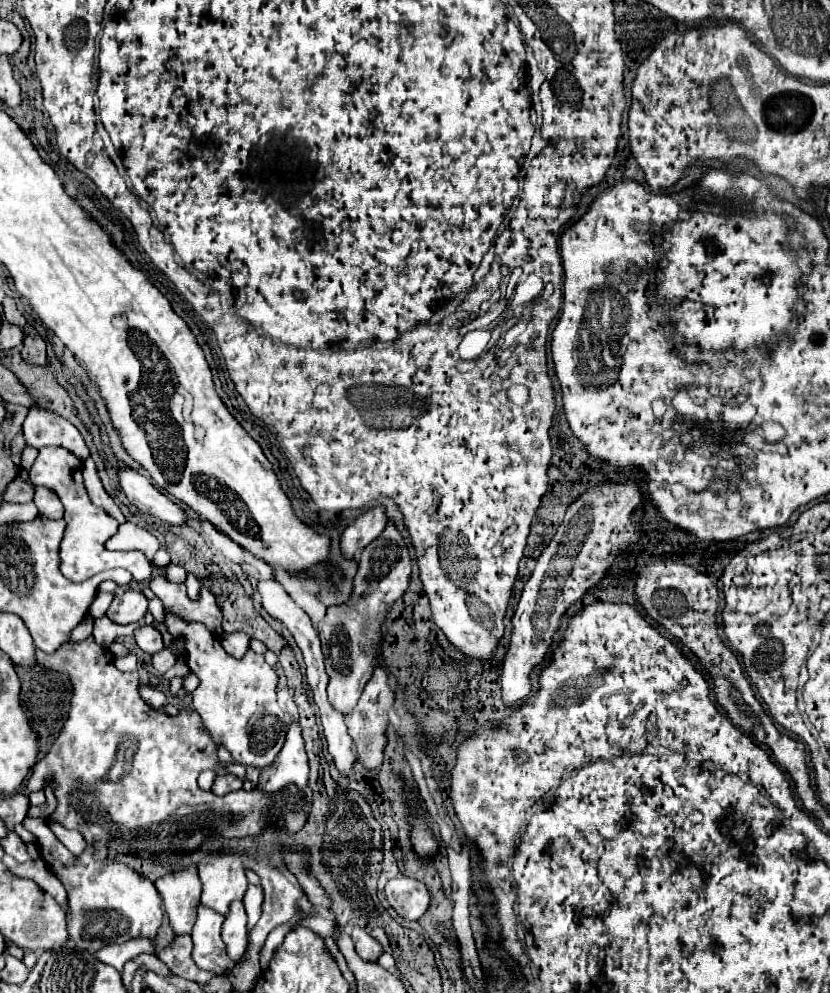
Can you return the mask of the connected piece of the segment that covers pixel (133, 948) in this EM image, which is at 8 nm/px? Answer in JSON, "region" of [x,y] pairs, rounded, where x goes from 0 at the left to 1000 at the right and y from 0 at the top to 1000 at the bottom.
{"region":[[[175,944],[161,945],[157,949],[149,949],[149,951],[130,951],[125,953],[123,957],[118,957],[113,963],[130,971],[130,973],[137,973],[142,979],[147,979],[149,971],[159,965],[164,965],[166,961],[180,960],[184,961],[188,956],[188,949]]]}

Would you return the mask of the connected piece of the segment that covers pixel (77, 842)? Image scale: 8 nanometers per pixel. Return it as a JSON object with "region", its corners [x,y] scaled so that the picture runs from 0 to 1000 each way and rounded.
{"region":[[[63,824],[58,826],[58,832],[60,832],[60,836],[67,840],[67,844],[89,860],[89,862],[94,862],[94,860],[99,860],[101,858],[101,854],[104,854],[104,846],[89,836],[77,836],[70,828],[65,828]]]}

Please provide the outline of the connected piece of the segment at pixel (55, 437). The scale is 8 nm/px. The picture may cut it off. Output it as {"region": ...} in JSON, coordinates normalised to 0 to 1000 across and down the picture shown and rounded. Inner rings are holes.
{"region":[[[39,411],[34,415],[34,421],[29,425],[29,441],[31,447],[41,451],[53,451],[53,449],[82,451],[96,463],[104,463],[108,457],[96,435],[92,433],[92,429],[87,429],[87,425],[65,415],[46,411]]]}

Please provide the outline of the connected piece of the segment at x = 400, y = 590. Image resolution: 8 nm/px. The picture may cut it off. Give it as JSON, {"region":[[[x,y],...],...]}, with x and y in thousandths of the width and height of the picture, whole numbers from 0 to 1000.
{"region":[[[470,524],[460,538],[446,546],[434,558],[431,578],[427,582],[427,598],[417,610],[398,610],[390,624],[383,626],[383,642],[388,649],[395,687],[395,705],[402,709],[402,715],[422,719],[431,709],[431,703],[448,681],[448,675],[455,671],[453,665],[453,647],[458,645],[458,626],[465,618],[465,612],[484,602],[492,592],[496,578],[496,562],[489,542],[480,536],[477,528]]]}

